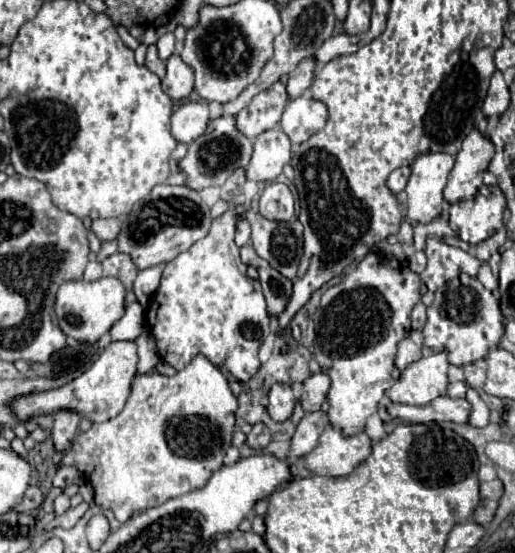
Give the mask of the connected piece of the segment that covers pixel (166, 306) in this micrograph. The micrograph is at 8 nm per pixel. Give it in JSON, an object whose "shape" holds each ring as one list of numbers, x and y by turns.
{"shape":[[227,209,221,217,213,219,211,231,193,243,187,251,177,255,171,263,165,265,161,287,155,295,155,301,147,309,149,331,155,337,159,357,169,363,173,369,183,369,195,355,205,355,213,365,229,371,237,381,249,381,259,369,259,345,269,335,269,313,265,309,265,297,261,293,259,281,253,281,245,275,245,265,239,259,239,247,235,245,235,227,237,211]]}

